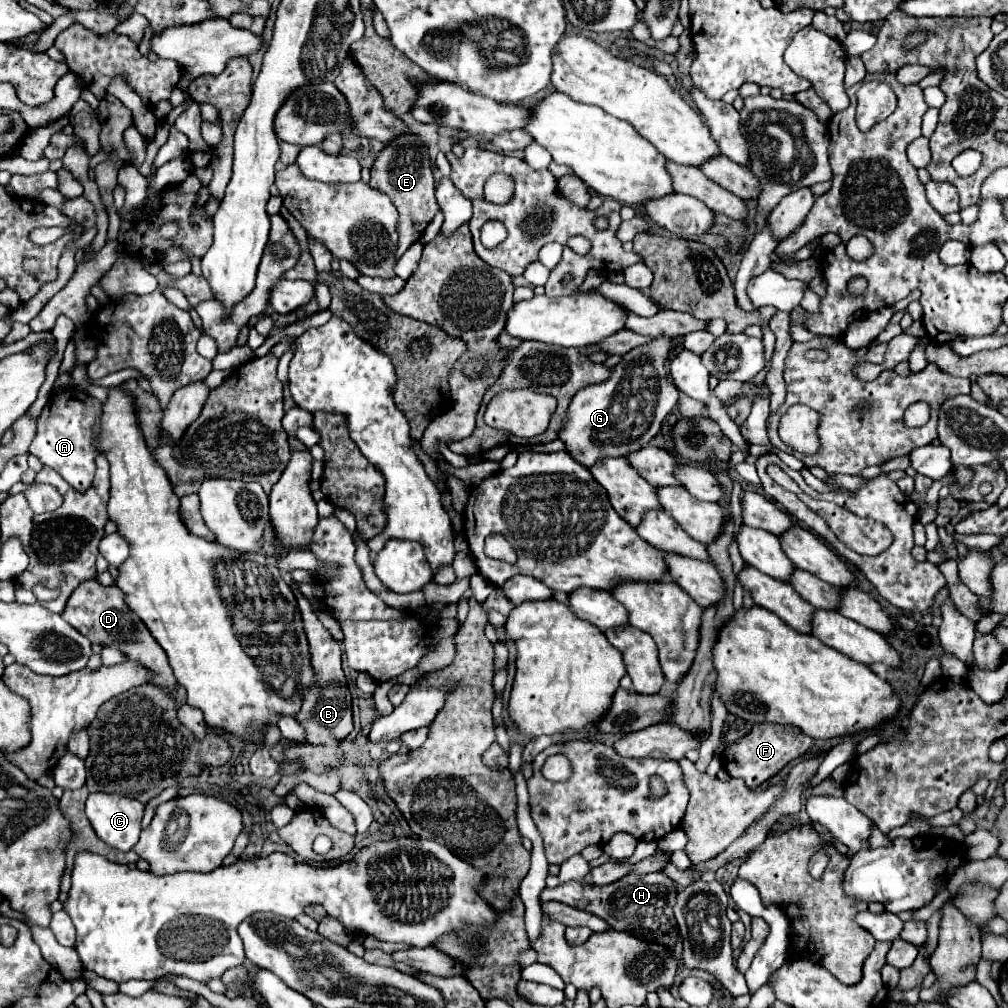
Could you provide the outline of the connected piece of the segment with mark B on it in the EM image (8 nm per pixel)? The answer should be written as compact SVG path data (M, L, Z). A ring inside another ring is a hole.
M294 591L294 593L298 597L298 607L300 607L302 621L304 621L304 631L306 631L308 645L310 645L314 685L310 685L308 693L302 693L302 709L298 711L298 717L296 717L296 721L306 731L306 739L298 747L288 747L284 751L284 755L288 759L302 757L306 761L306 769L310 769L312 773L324 773L324 769L332 769L332 767L342 765L342 759L340 759L342 751L338 749L338 745L354 729L352 697L350 697L346 677L342 671L342 661L340 661L342 647L340 647L340 643L334 641L332 635L324 629L324 625L316 617L316 613L310 609L310 601L304 595L300 595L298 591Z

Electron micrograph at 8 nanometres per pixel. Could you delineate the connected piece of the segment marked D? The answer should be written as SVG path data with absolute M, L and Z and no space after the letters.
M98 581L80 583L80 587L68 599L66 609L62 613L62 619L68 621L82 635L86 635L92 643L100 643L104 647L120 649L128 659L142 663L146 669L150 669L154 673L154 679L152 679L154 685L166 687L166 689L174 687L176 679L174 679L174 673L168 665L168 657L166 657L164 649L154 641L154 637L150 635L146 625L140 621L140 617L136 617L130 611L130 607L124 603L122 591L116 585L104 587Z

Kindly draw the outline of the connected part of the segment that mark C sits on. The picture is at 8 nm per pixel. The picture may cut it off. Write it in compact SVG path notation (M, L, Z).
M90 793L86 815L106 845L130 851L138 843L144 817L144 805L140 801L108 793Z

